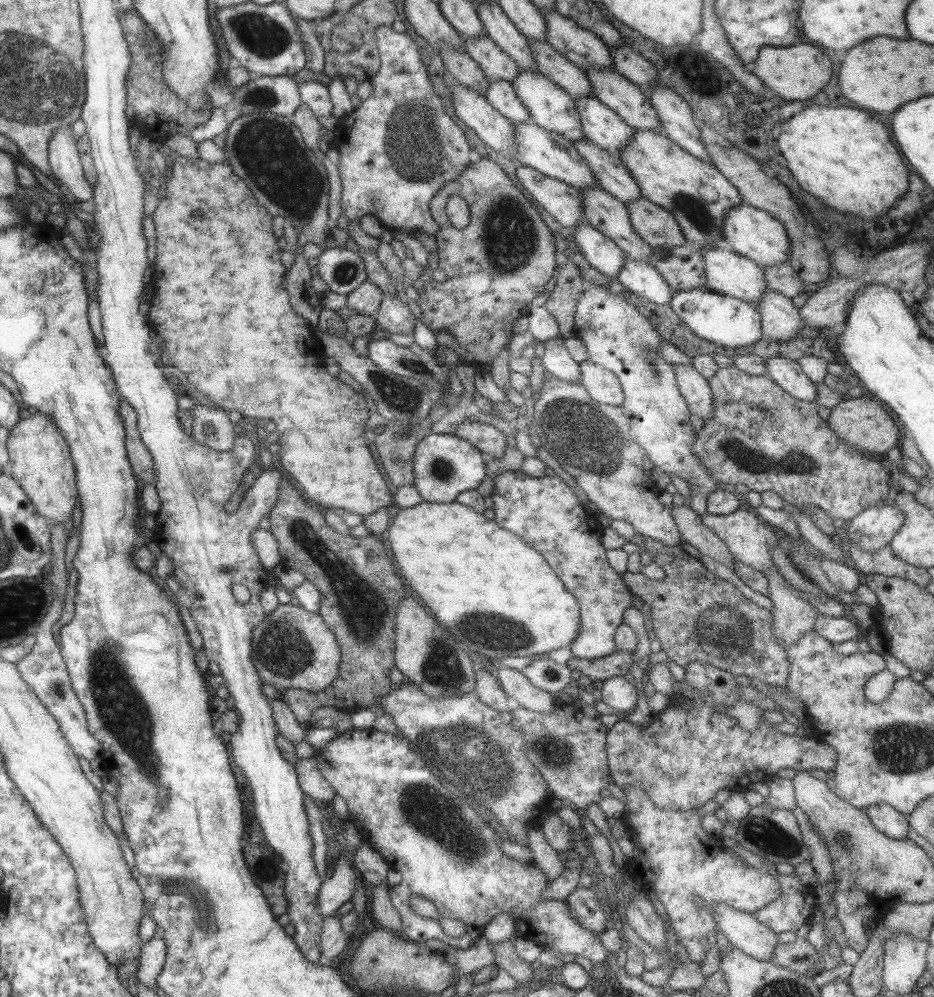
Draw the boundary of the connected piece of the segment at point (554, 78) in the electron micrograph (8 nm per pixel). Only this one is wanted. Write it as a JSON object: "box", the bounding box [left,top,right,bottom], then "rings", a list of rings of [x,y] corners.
{"box":[527,38,594,99],"rings":[[[527,38],[527,45],[535,59],[537,73],[560,86],[573,99],[594,96],[584,70],[569,62],[565,55],[558,54],[548,43],[531,38]]]}

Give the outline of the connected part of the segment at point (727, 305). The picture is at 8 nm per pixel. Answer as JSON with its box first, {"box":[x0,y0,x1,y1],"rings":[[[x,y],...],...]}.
{"box":[668,285,763,348],"rings":[[[705,285],[674,291],[668,300],[668,305],[695,336],[719,346],[729,348],[747,346],[763,338],[760,316],[754,305],[715,292]]]}

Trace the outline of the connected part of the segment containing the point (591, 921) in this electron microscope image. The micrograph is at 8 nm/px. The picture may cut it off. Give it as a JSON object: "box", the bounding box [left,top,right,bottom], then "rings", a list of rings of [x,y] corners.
{"box":[564,887,608,939],"rings":[[[590,887],[576,888],[564,902],[568,908],[569,918],[590,930],[599,939],[608,923],[594,891]]]}

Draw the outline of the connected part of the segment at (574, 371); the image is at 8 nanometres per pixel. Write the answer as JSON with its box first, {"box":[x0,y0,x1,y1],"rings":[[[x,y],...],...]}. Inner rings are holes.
{"box":[540,336,579,384],"rings":[[[559,336],[549,337],[542,343],[540,360],[549,376],[556,376],[568,383],[579,384],[579,364],[575,362],[563,346]]]}

